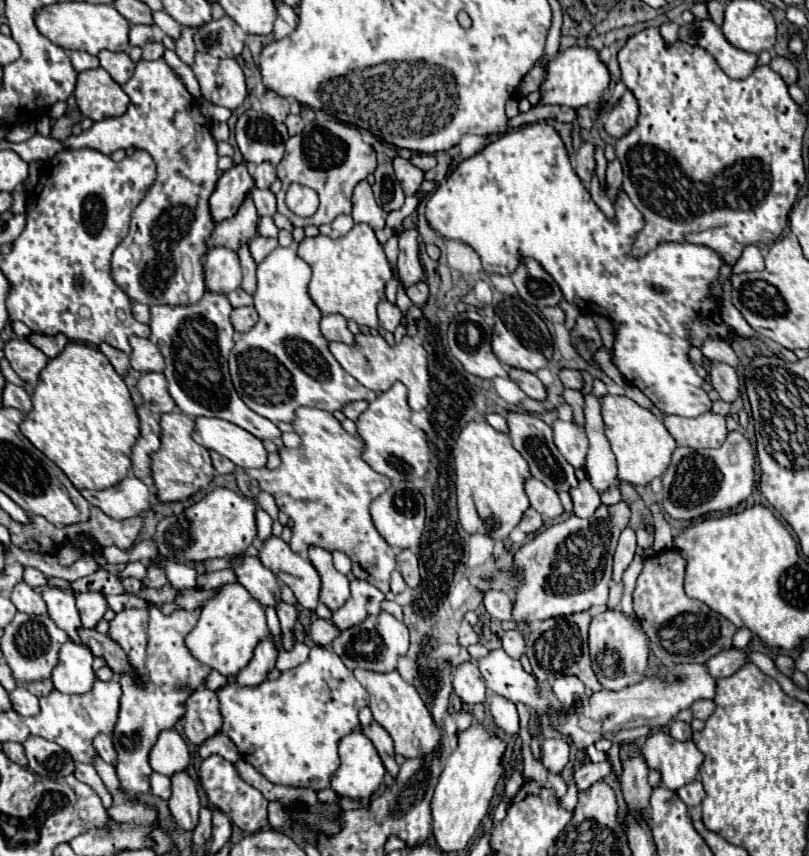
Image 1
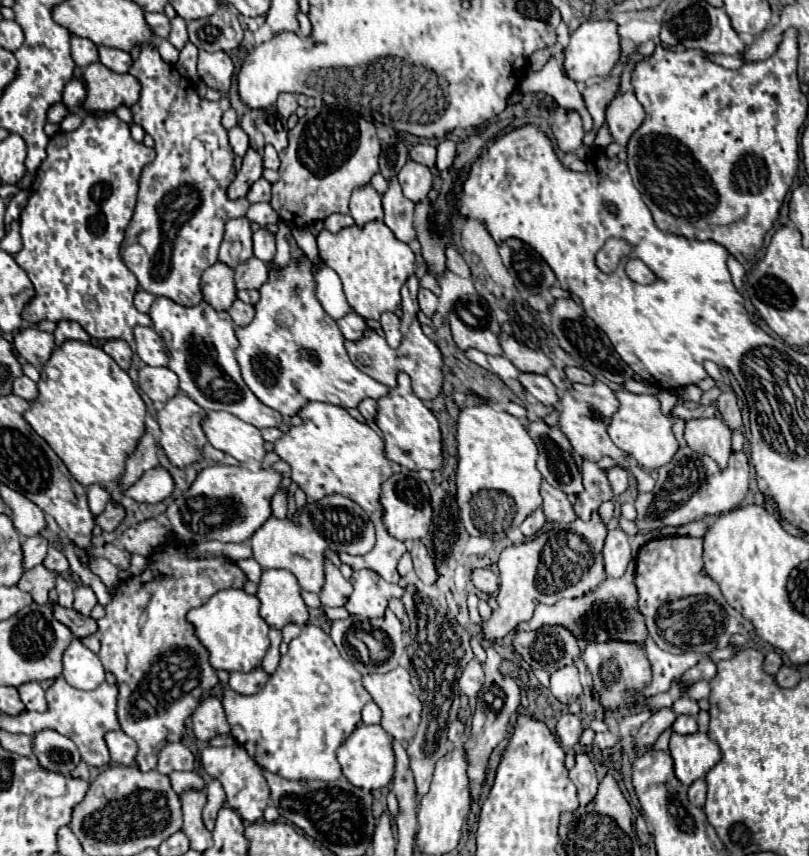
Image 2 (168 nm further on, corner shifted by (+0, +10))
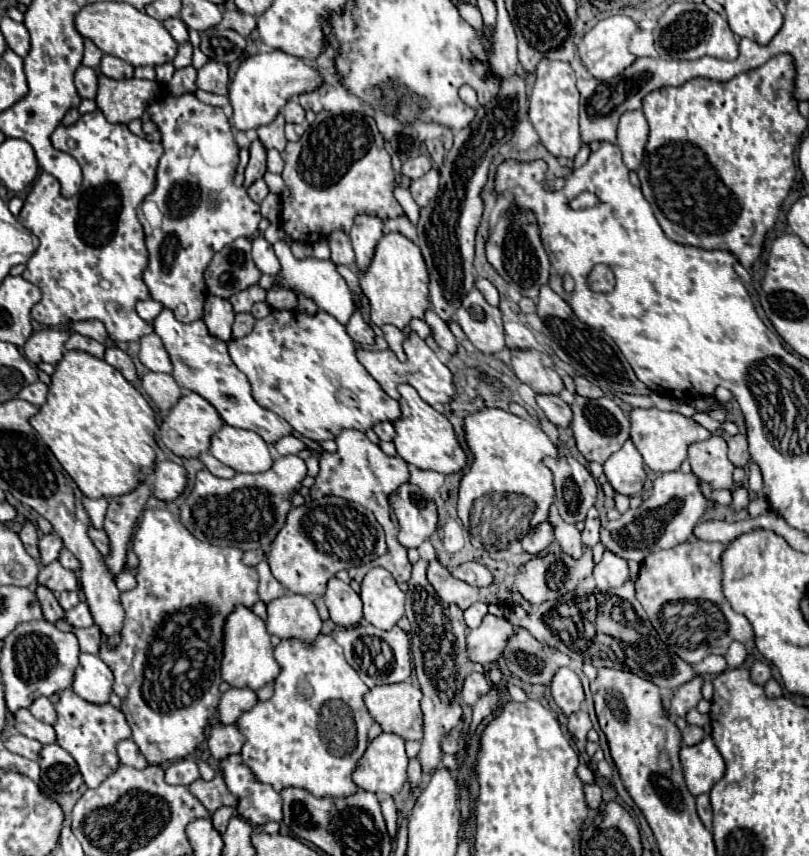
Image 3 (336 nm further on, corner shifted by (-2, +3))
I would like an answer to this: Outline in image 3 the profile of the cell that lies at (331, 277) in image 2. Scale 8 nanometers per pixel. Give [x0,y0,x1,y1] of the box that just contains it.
[259,240,357,324]

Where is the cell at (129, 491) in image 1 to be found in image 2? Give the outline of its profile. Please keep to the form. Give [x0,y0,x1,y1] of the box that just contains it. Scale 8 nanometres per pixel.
[125,467,173,503]

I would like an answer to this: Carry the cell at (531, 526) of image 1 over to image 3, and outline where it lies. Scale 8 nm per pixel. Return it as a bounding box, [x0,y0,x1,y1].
[521,522,553,554]

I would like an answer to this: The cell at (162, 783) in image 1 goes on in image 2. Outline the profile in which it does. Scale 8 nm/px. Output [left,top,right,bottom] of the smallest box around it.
[169,771,207,793]

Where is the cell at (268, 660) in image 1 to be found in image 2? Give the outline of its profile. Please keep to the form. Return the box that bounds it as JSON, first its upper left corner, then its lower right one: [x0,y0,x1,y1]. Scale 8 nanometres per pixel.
[229,667,267,695]

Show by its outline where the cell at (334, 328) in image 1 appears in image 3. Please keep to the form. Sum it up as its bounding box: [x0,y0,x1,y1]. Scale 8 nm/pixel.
[347,310,375,344]

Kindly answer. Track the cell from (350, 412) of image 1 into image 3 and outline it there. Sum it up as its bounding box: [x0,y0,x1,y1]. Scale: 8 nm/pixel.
[373,422,395,440]

